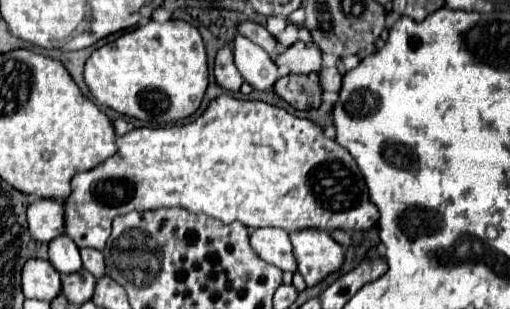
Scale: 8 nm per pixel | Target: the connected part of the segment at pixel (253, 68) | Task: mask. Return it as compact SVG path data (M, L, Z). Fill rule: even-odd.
M242 35L234 37L234 65L244 81L254 89L270 89L278 79L276 65L270 55Z

